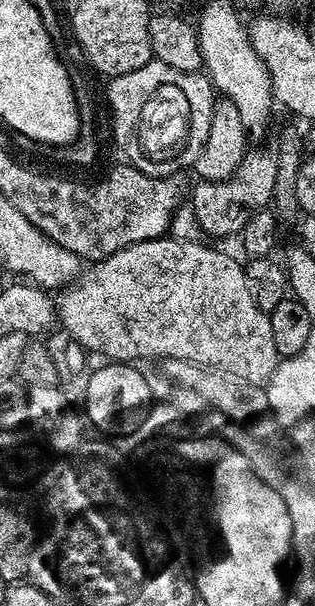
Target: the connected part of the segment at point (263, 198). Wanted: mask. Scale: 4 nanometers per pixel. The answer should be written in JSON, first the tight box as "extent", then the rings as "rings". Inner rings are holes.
{"extent":[189,149,277,238],"rings":[[[248,149],[239,167],[220,182],[196,181],[195,191],[191,194],[189,205],[195,214],[195,221],[202,233],[212,234],[215,238],[238,235],[249,224],[249,220],[259,210],[268,209],[275,196],[275,168],[277,154],[274,149]]]}

